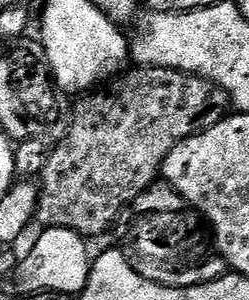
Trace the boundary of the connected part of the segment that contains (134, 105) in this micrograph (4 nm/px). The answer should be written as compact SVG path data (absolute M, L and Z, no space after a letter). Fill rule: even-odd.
M135 66L132 69L132 72L130 70L124 71L122 74L114 77L110 82L102 85L98 90L88 91L82 98L76 99L79 101L76 102L75 113L69 116L69 123L62 133L62 136L64 135L63 141L56 148L52 147L50 149L47 161L45 162L45 170L41 177L41 183L39 184L39 210L37 220L38 223L41 222L40 225L43 228L73 230L76 234L84 238L92 238L91 236L99 236L102 232L109 231L114 226L115 219L122 214L123 207L126 204L127 207L134 205L135 199L150 184L154 184L160 179L165 158L169 154L169 150L173 150L173 146L178 140L184 140L193 134L209 130L209 126L221 122L224 116L228 115L229 101L227 99L227 91L201 75L189 72L178 72L175 68L157 68L154 66Z

